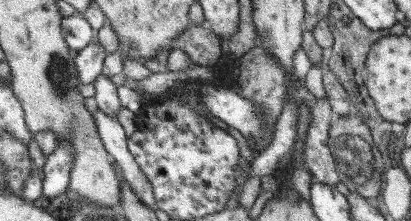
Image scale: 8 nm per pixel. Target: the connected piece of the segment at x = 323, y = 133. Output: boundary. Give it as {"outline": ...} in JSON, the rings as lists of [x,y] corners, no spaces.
{"outline":[[[322,97],[309,108],[311,121],[306,136],[305,160],[313,180],[335,186],[339,180],[332,155],[327,148],[328,129],[335,117],[329,102]]]}

